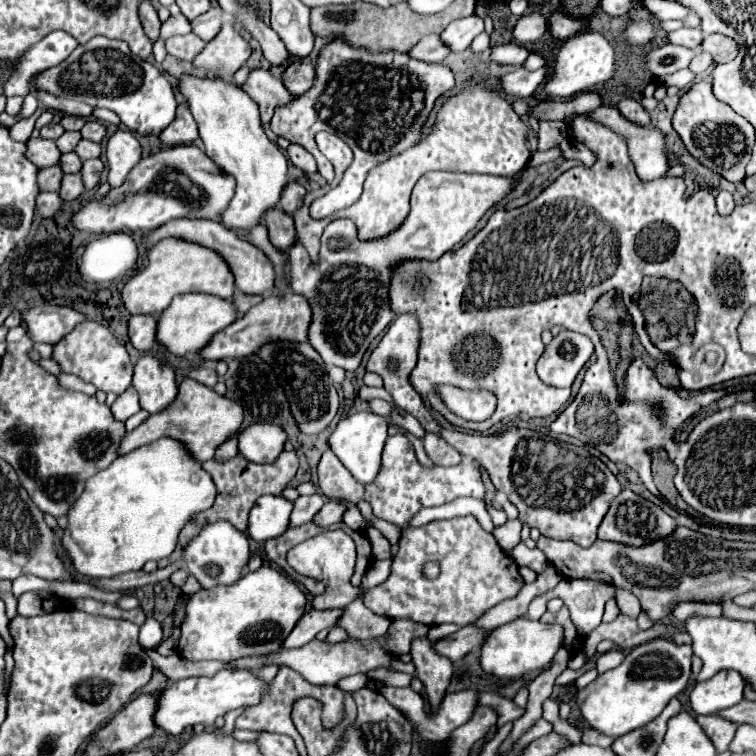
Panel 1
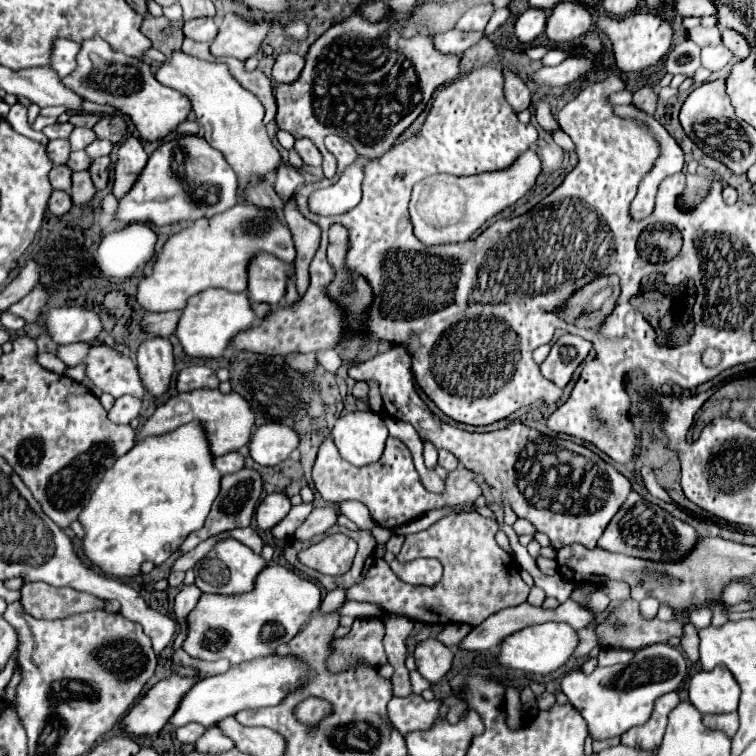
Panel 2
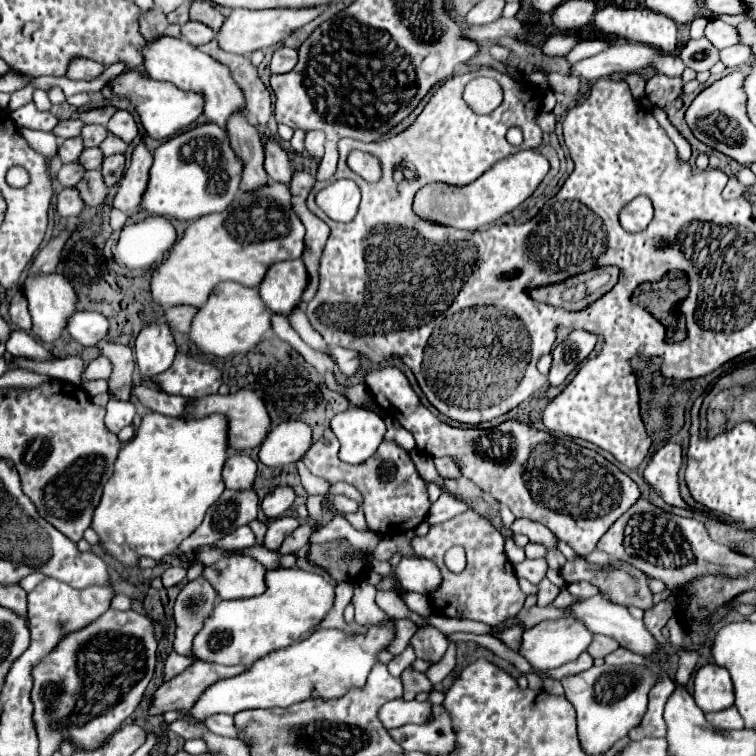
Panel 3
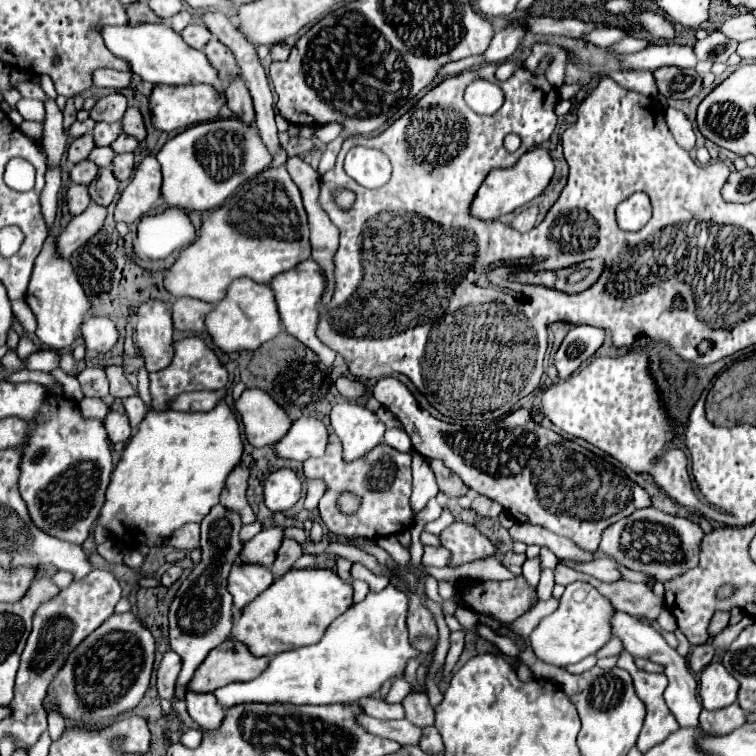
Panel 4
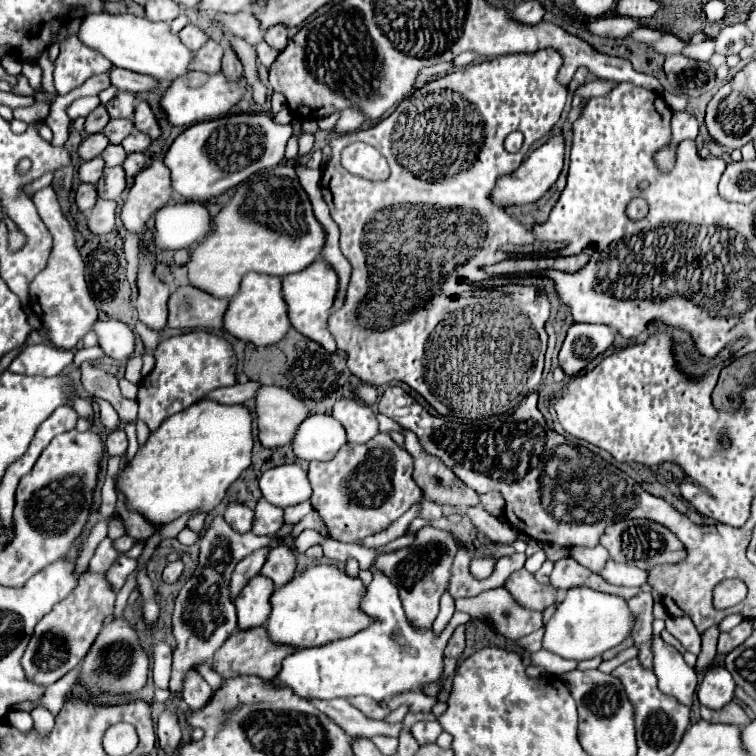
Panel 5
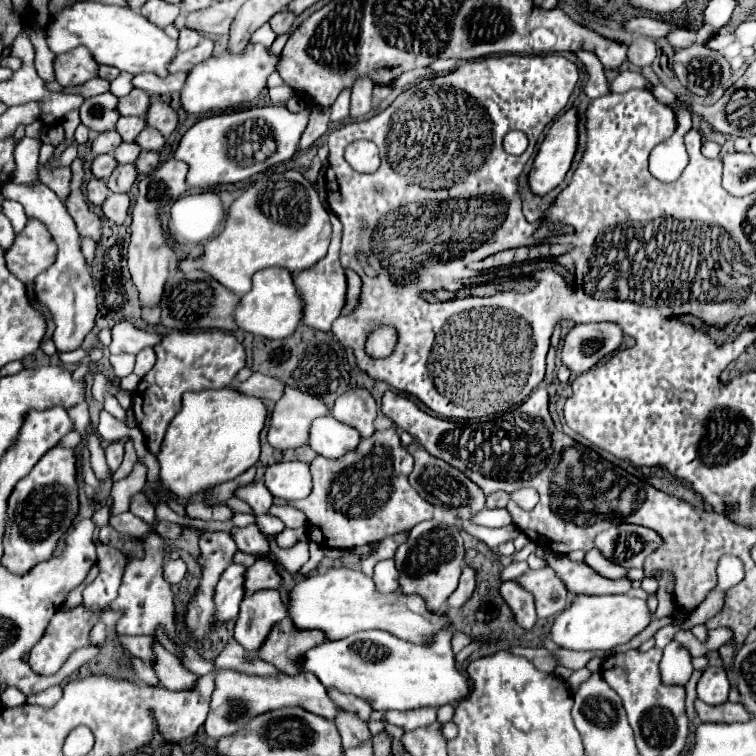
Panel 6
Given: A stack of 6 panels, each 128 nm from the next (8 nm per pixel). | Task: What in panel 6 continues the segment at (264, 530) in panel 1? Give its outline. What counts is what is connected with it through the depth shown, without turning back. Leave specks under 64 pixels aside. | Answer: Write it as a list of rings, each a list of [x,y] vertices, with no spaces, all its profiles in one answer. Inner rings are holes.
[[[278,462],[266,468],[264,486],[274,498],[294,502],[306,498],[312,490],[312,478],[306,462]]]

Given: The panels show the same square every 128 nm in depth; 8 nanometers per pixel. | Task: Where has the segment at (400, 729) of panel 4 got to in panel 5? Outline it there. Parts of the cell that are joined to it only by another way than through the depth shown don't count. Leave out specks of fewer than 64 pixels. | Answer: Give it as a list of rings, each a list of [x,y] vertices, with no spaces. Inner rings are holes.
[[[332,698],[332,700],[312,700],[312,704],[324,712],[326,716],[330,716],[332,720],[336,720],[336,724],[340,728],[344,728],[350,736],[390,736],[390,738],[398,738],[404,724],[396,722],[376,722],[366,718],[358,708],[354,708],[346,698]]]

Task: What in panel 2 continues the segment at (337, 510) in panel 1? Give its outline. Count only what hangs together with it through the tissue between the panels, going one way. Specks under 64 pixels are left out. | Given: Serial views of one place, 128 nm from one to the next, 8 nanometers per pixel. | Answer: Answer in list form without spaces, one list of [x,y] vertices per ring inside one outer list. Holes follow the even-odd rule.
[[[332,506],[314,508],[312,514],[304,520],[304,524],[296,530],[294,536],[300,538],[300,540],[310,540],[312,536],[324,534],[330,526],[334,526],[336,524],[336,518],[338,518],[338,512]]]

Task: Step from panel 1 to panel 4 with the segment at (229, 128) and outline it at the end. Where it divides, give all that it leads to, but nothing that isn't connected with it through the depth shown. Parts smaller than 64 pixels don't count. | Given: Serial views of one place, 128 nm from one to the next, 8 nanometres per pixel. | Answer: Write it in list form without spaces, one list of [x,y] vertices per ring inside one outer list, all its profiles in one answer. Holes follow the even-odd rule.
[[[138,24],[138,26],[108,26],[102,32],[104,42],[112,52],[130,62],[132,70],[146,82],[152,84],[192,84],[204,82],[210,84],[216,92],[224,94],[226,86],[218,78],[218,70],[208,62],[206,54],[190,48],[178,32],[174,32],[168,24]]]

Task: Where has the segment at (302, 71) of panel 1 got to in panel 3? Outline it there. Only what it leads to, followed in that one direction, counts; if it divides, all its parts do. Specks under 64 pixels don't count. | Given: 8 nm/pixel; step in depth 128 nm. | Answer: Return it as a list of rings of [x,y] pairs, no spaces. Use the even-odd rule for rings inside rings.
[[[282,46],[274,52],[270,70],[272,70],[272,74],[286,74],[296,66],[296,62],[298,62],[298,52],[292,50],[292,48]]]

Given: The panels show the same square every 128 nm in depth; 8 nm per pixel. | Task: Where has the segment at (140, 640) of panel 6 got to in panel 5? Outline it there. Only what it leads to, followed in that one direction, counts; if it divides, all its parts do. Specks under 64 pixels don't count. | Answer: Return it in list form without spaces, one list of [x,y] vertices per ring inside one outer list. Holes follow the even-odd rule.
[[[154,644],[154,664],[152,664],[154,684],[158,688],[168,688],[170,672],[172,672],[172,648],[168,644]]]

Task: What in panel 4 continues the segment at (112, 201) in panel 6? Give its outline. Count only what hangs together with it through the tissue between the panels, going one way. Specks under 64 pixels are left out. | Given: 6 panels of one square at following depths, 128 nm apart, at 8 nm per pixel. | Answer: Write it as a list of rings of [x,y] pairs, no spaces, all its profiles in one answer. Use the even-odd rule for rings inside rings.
[[[90,204],[86,212],[74,216],[70,224],[62,230],[62,234],[56,238],[56,252],[62,258],[68,258],[76,248],[86,244],[104,224],[106,208],[98,204]]]

